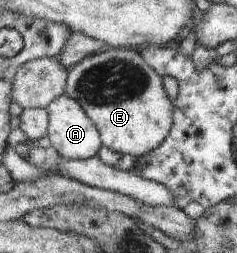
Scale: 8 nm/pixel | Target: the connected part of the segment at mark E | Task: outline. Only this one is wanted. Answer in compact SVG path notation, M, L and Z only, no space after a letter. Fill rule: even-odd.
M108 47L102 53L84 58L69 71L66 94L77 99L89 118L96 123L105 147L139 159L152 153L167 140L174 125L175 106L167 94L167 86L163 85L162 75L145 62L140 52L135 49Z

